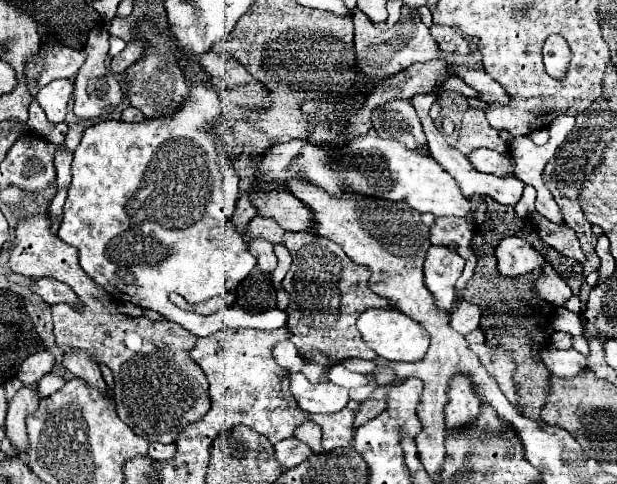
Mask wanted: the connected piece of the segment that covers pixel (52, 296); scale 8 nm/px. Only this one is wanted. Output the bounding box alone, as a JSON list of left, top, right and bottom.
[31,277,81,311]

